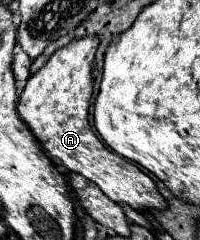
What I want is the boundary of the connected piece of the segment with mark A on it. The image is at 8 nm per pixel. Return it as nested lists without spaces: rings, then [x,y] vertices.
[[[86,35],[56,49],[48,63],[28,79],[26,89],[20,95],[18,113],[34,131],[36,139],[54,165],[62,165],[68,171],[90,179],[118,205],[130,205],[136,211],[166,209],[166,199],[158,193],[156,183],[134,163],[110,151],[88,125],[88,109],[92,99],[92,65],[98,45],[98,35]]]

